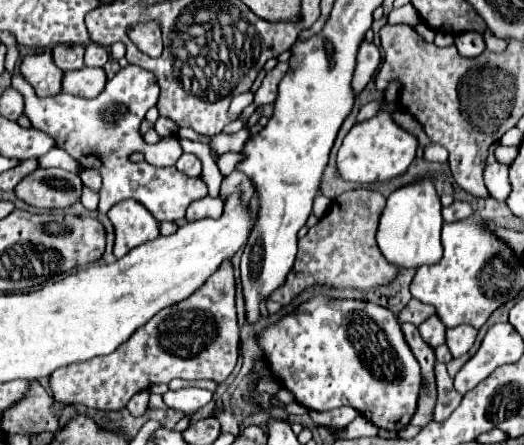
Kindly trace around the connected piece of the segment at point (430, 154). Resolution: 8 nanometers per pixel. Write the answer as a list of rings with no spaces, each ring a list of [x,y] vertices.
[[[431,143],[431,145],[425,149],[425,159],[427,159],[427,161],[433,161],[433,163],[445,163],[445,161],[447,161],[447,151],[445,151],[441,145]]]

